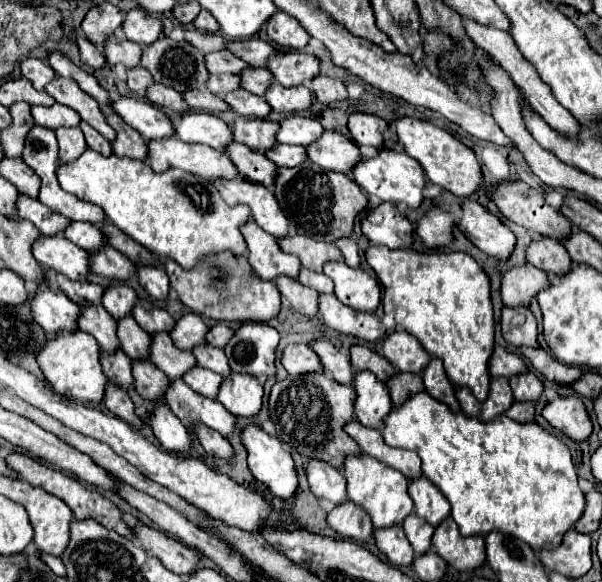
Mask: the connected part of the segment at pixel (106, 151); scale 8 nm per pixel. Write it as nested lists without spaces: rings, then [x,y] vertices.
[[[81,121],[81,131],[83,131],[83,135],[85,135],[85,141],[87,141],[87,145],[91,147],[91,149],[95,149],[95,151],[99,151],[99,153],[103,153],[103,155],[111,155],[113,151],[111,151],[111,143],[101,135],[101,133],[97,133],[89,123],[85,123],[85,121]]]

